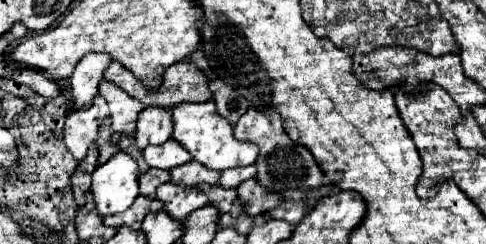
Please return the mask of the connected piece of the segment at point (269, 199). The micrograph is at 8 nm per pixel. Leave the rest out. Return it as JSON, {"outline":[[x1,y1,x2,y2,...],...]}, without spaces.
{"outline":[[250,178,238,186,240,202,244,204,244,210,252,216,264,214,277,207,281,202,281,197,276,193,270,193,266,188,260,188,256,178]]}

